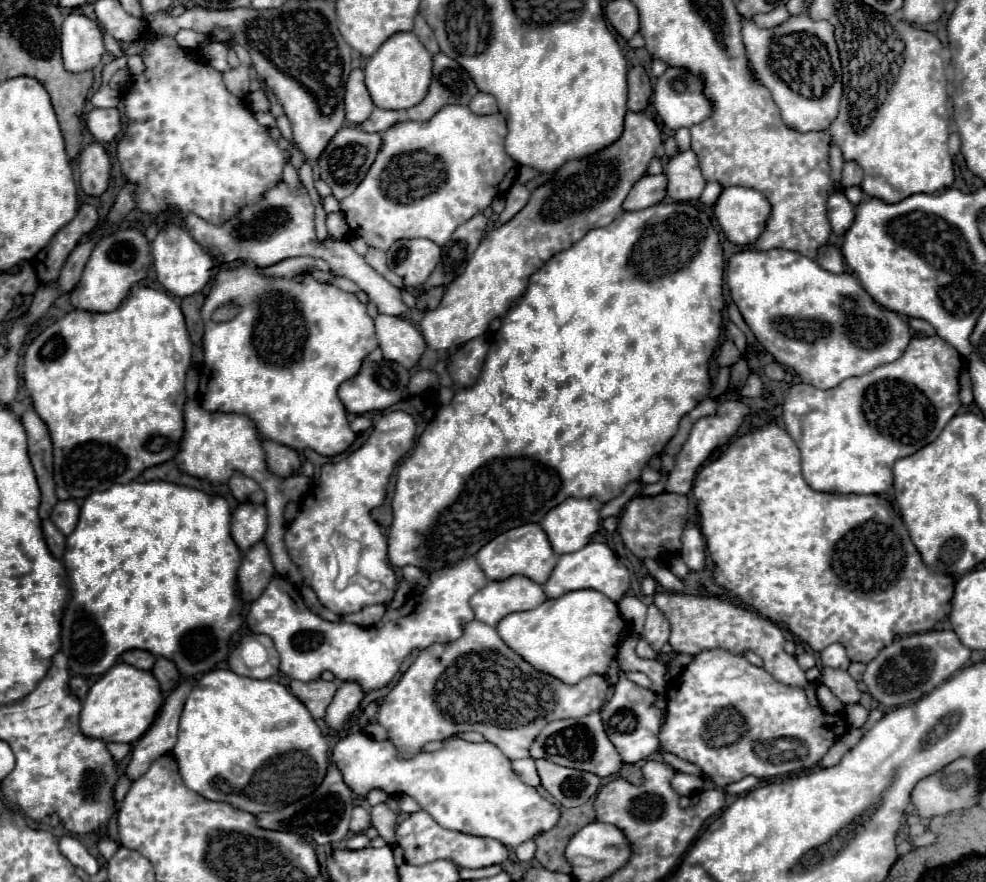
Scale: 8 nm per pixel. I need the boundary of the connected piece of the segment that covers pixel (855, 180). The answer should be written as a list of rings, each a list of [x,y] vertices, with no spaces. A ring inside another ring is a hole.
[[[844,162],[840,186],[842,186],[842,188],[860,186],[860,182],[862,182],[862,168],[860,168],[856,162]]]

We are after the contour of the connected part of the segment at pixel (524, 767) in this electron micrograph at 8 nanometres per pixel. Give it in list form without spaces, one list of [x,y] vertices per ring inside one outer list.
[[[522,758],[522,760],[514,760],[512,762],[512,770],[516,772],[516,776],[530,784],[530,786],[538,786],[540,784],[540,778],[536,774],[536,766],[534,766],[534,760],[532,758]]]

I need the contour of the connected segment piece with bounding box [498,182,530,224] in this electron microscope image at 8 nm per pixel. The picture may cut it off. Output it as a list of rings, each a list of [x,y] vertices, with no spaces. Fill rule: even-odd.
[[[516,182],[516,184],[510,188],[510,192],[506,194],[506,208],[504,208],[504,212],[498,216],[500,224],[506,224],[508,220],[512,220],[512,218],[526,206],[528,196],[530,196],[530,192],[526,190],[526,186],[520,184],[520,182]]]

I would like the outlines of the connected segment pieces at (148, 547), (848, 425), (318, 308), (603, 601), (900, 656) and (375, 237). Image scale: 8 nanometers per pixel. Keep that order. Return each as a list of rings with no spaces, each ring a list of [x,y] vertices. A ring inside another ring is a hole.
[[[128,482],[114,484],[106,492],[86,498],[76,530],[66,538],[66,558],[62,560],[70,578],[72,600],[62,618],[62,652],[76,676],[100,676],[128,650],[146,650],[172,660],[184,682],[164,702],[156,722],[132,750],[126,774],[130,780],[142,776],[150,764],[170,754],[178,734],[182,706],[194,686],[194,678],[212,670],[228,654],[230,636],[240,628],[236,570],[240,550],[230,536],[228,502],[200,490],[168,482]]]
[[[916,336],[906,352],[890,364],[878,366],[872,372],[848,378],[830,390],[820,390],[810,384],[796,384],[784,400],[784,424],[790,438],[802,454],[802,476],[812,490],[840,494],[882,494],[892,484],[892,466],[926,444],[934,442],[950,418],[960,410],[958,374],[962,356],[938,336]]]
[[[242,264],[236,270],[218,272],[218,276],[214,278],[214,286],[212,286],[212,290],[210,290],[200,314],[202,314],[202,320],[204,320],[204,338],[202,338],[204,366],[202,366],[202,372],[200,372],[200,404],[202,404],[202,408],[206,408],[210,412],[224,412],[224,414],[246,414],[248,418],[252,418],[256,422],[256,426],[262,432],[264,440],[272,440],[272,442],[284,444],[284,446],[288,446],[292,450],[312,448],[314,452],[318,452],[322,456],[336,456],[336,454],[342,454],[354,442],[356,434],[350,430],[350,424],[346,420],[346,408],[338,400],[336,390],[346,378],[352,378],[360,370],[362,360],[378,346],[376,332],[374,332],[374,320],[368,316],[364,302],[360,302],[350,292],[338,290],[334,284],[322,284],[322,282],[314,280],[310,274],[300,274],[298,278],[290,278],[290,280],[286,280],[286,278],[262,278],[262,274],[258,274],[254,266]],[[230,300],[234,300],[234,302],[238,302],[242,306],[240,314],[234,320],[224,322],[224,324],[212,322],[212,318],[210,318],[212,312],[220,304],[230,302]]]
[[[574,590],[556,600],[546,600],[534,610],[508,614],[498,622],[496,630],[500,638],[534,668],[554,674],[566,684],[574,684],[586,678],[586,674],[606,672],[628,626],[620,618],[618,606],[604,594],[598,594],[596,590]]]
[[[932,630],[912,636],[902,636],[886,646],[864,672],[864,684],[870,694],[884,706],[894,708],[908,702],[916,702],[944,680],[948,680],[956,670],[960,670],[970,658],[970,648],[966,648],[954,630]]]
[[[444,106],[428,122],[394,124],[382,134],[382,148],[358,190],[340,202],[350,230],[354,236],[364,238],[368,246],[384,252],[392,246],[392,242],[402,238],[428,238],[438,246],[444,246],[462,222],[468,222],[472,216],[484,212],[492,204],[492,200],[500,194],[498,186],[502,182],[514,184],[518,164],[512,158],[508,160],[504,154],[504,136],[506,120],[500,114],[476,116],[470,114],[468,106]]]

